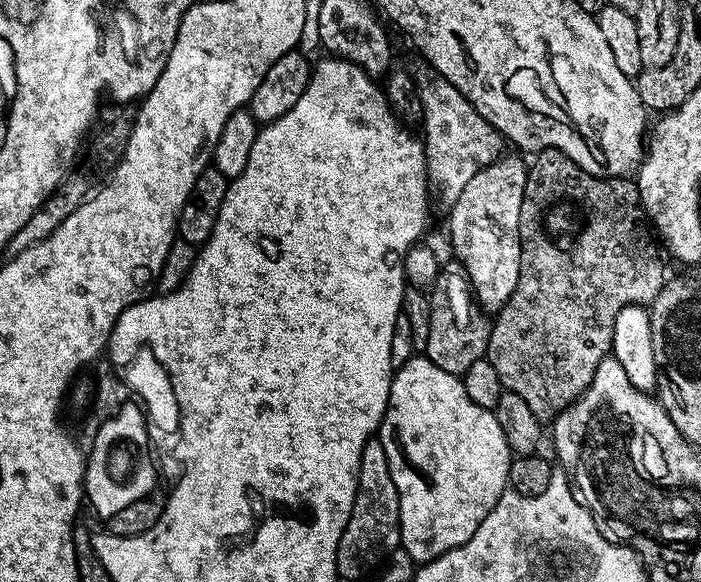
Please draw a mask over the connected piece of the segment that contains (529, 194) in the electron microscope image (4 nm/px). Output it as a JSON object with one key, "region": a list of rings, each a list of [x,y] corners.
{"region":[[[547,148],[544,152],[535,153],[533,160],[536,161],[528,168],[526,190],[522,194],[518,286],[491,321],[492,333],[488,339],[486,358],[490,362],[490,366],[494,366],[505,392],[519,394],[529,404],[534,418],[538,418],[541,422],[551,422],[580,398],[580,395],[590,386],[600,363],[609,359],[612,350],[614,322],[621,310],[631,304],[651,306],[654,298],[658,298],[658,294],[664,288],[666,275],[664,276],[664,264],[660,261],[661,249],[650,231],[650,225],[644,215],[644,208],[640,205],[640,192],[631,179],[603,180],[594,174],[586,174],[586,170],[582,170],[582,166],[578,166],[578,162],[570,162],[570,158],[566,158],[566,154],[562,154],[557,148]]]}

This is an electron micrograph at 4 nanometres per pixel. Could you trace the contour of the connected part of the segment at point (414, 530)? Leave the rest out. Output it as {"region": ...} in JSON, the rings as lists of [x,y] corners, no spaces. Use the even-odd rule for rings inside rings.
{"region":[[[414,354],[401,368],[395,369],[392,374],[392,385],[390,386],[390,398],[384,411],[384,417],[378,429],[378,438],[386,450],[386,462],[390,462],[390,474],[394,478],[394,486],[398,490],[398,502],[400,503],[400,548],[417,565],[429,564],[432,560],[437,560],[442,554],[470,542],[474,538],[474,530],[482,526],[482,518],[494,510],[498,498],[509,487],[508,471],[513,462],[512,451],[506,442],[506,434],[502,434],[502,426],[498,426],[498,418],[491,408],[478,406],[478,402],[473,402],[470,394],[466,394],[466,386],[463,379],[446,370],[442,366],[434,366],[434,362],[428,360],[427,355]]]}

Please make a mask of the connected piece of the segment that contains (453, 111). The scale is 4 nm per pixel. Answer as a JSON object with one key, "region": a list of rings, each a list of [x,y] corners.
{"region":[[[420,62],[417,68],[411,69],[411,74],[424,111],[422,139],[424,158],[428,162],[428,182],[435,195],[436,192],[440,195],[444,206],[450,206],[458,202],[458,194],[462,194],[466,182],[470,182],[478,170],[501,159],[506,141],[452,83],[444,80],[442,74],[433,72],[427,63]]]}

